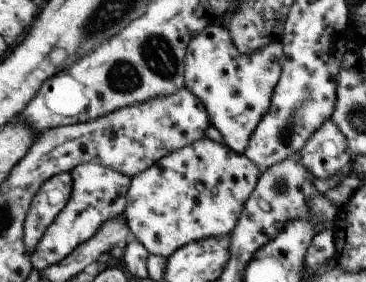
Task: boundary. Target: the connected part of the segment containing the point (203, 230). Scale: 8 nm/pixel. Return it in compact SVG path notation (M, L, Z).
M203 136L163 156L156 164L130 179L123 218L130 233L148 254L167 258L178 246L186 243L230 235L259 176L258 167L243 153L235 153L227 145Z

